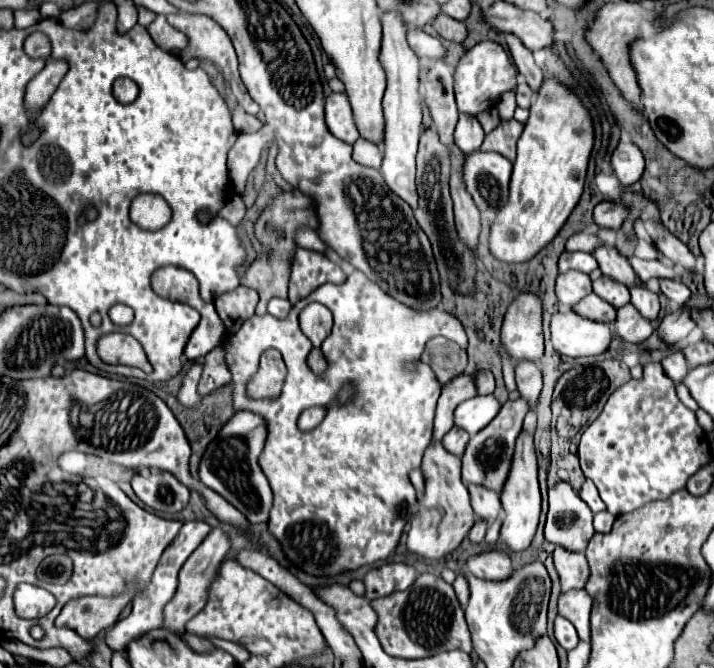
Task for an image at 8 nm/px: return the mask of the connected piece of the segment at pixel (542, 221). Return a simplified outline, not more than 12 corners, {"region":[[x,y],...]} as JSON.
{"region":[[545,78],[517,140],[495,258],[525,262],[581,198],[593,122]]}

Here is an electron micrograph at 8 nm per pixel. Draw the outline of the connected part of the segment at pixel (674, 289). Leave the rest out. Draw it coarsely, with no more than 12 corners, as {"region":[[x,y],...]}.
{"region":[[659,280],[661,292],[675,308],[681,308],[691,290],[679,280]]}

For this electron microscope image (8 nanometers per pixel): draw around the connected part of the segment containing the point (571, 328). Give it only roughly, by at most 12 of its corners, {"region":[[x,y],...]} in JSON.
{"region":[[557,312],[551,340],[569,358],[609,348],[607,324]]}

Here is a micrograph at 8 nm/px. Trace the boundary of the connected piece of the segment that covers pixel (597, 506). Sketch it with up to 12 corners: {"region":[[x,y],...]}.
{"region":[[585,480],[579,496],[593,512],[605,510],[591,480]]}

